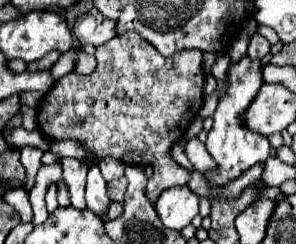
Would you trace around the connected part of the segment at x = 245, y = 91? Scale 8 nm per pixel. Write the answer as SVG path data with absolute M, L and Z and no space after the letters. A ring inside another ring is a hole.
M248 55L242 57L236 63L230 63L226 79L222 83L222 87L218 89L220 101L214 113L214 127L208 133L205 146L208 153L214 157L218 171L208 175L208 181L212 185L226 185L228 181L236 179L240 173L244 173L248 167L264 161L270 155L270 141L268 137L248 129L242 121L242 113L248 109L248 105L254 101L254 95L258 93L258 89L262 87L262 65L258 59L250 59Z

